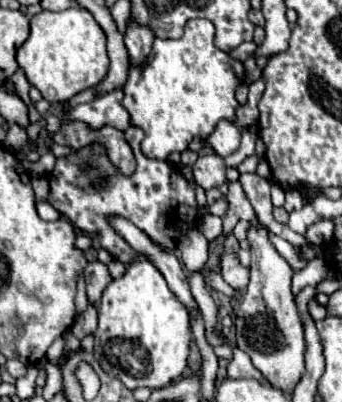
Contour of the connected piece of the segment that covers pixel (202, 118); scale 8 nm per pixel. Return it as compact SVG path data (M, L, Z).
M191 19L179 39L155 37L147 63L129 67L129 79L123 85L121 105L129 111L131 121L145 133L145 139L141 141L141 151L145 157L167 159L175 151L185 151L185 147L195 137L207 139L221 119L235 119L235 109L239 107L235 99L235 89L243 81L244 64L239 59L233 59L229 53L217 49L213 37L215 29L209 19Z

